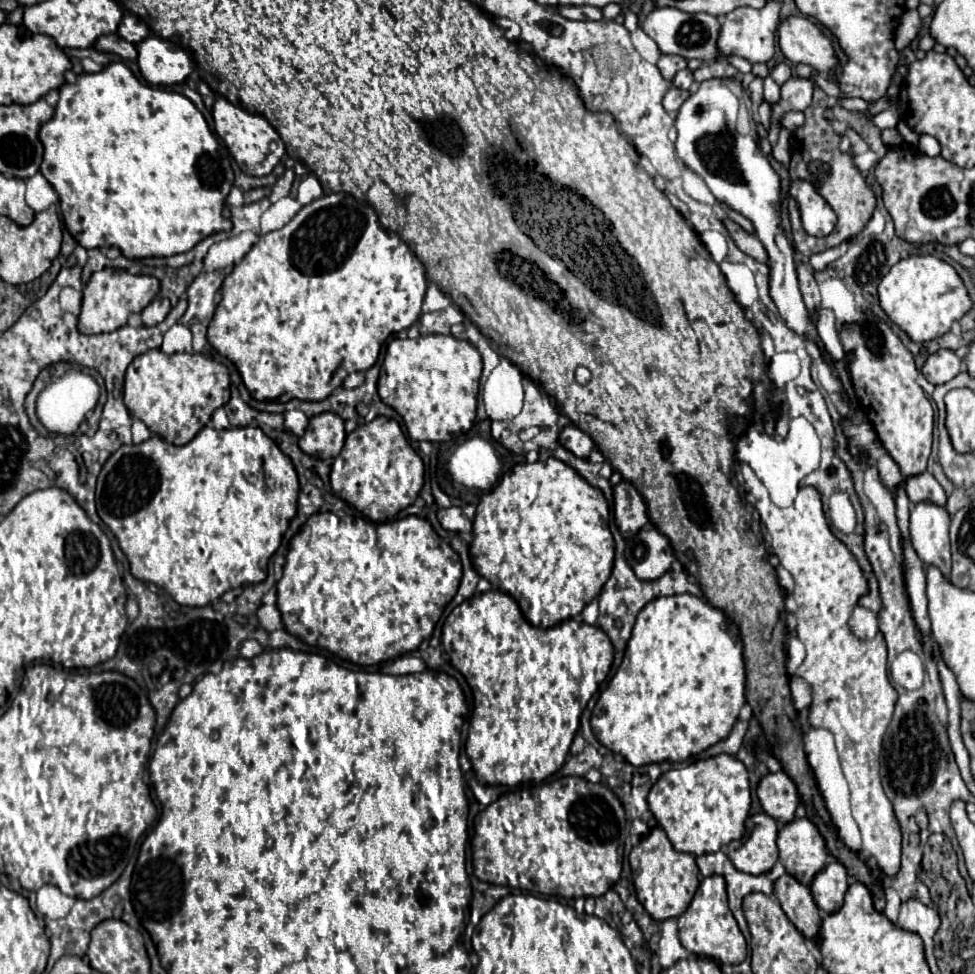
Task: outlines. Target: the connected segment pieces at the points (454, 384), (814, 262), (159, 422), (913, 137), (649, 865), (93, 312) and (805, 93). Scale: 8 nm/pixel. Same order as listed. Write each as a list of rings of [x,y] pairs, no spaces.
[[[421,335],[417,339],[393,339],[385,351],[377,391],[381,401],[393,407],[403,417],[407,433],[413,441],[451,441],[459,431],[469,431],[475,421],[481,369],[483,361],[479,351],[469,341],[457,339],[453,335]]]
[[[833,247],[833,249],[827,249],[827,251],[821,251],[821,253],[811,255],[811,257],[809,257],[809,263],[811,263],[813,271],[821,271],[823,267],[827,267],[831,261],[835,261],[835,259],[839,259],[839,257],[841,257],[839,249]]]
[[[151,349],[147,353],[137,355],[125,371],[125,385],[123,385],[123,401],[131,417],[141,419],[151,433],[163,437],[171,445],[185,445],[189,443],[211,419],[211,413],[217,407],[223,407],[229,401],[229,373],[227,367],[205,357],[201,353],[173,353],[167,355],[161,349]]]
[[[899,119],[897,121],[897,125],[895,125],[895,129],[897,129],[897,133],[905,139],[905,141],[909,141],[909,143],[913,143],[913,145],[917,145],[917,141],[919,141],[919,135],[903,121],[903,119]]]
[[[661,827],[651,829],[649,835],[637,847],[633,847],[629,855],[629,865],[633,873],[637,899],[641,901],[645,911],[657,921],[679,917],[689,907],[699,887],[699,869],[695,857],[689,853],[675,851]]]
[[[109,267],[99,273],[93,273],[89,283],[83,287],[77,329],[85,335],[115,331],[127,323],[127,317],[131,313],[141,313],[157,293],[159,293],[159,281],[155,277],[131,275],[123,269],[109,269]]]
[[[791,77],[781,85],[781,99],[771,105],[771,129],[769,129],[771,145],[777,143],[783,115],[789,111],[805,111],[811,103],[813,89],[815,83],[801,77]]]

